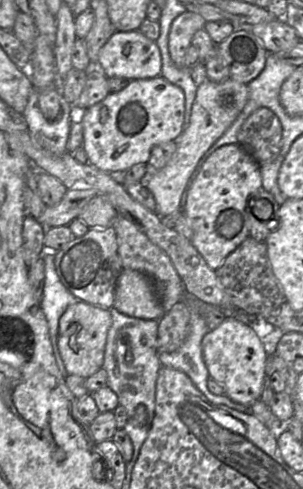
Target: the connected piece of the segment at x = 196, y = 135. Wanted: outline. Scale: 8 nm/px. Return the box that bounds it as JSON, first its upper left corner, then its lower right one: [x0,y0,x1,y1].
[144,78,247,217]

